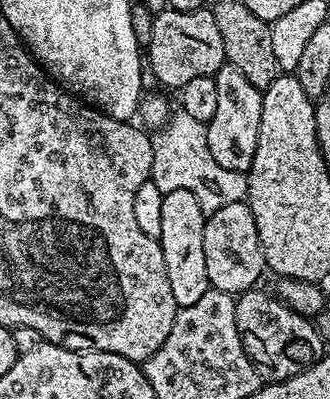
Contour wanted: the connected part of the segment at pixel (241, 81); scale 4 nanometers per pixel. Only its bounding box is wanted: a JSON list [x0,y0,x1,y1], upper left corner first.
[207,64,262,174]

